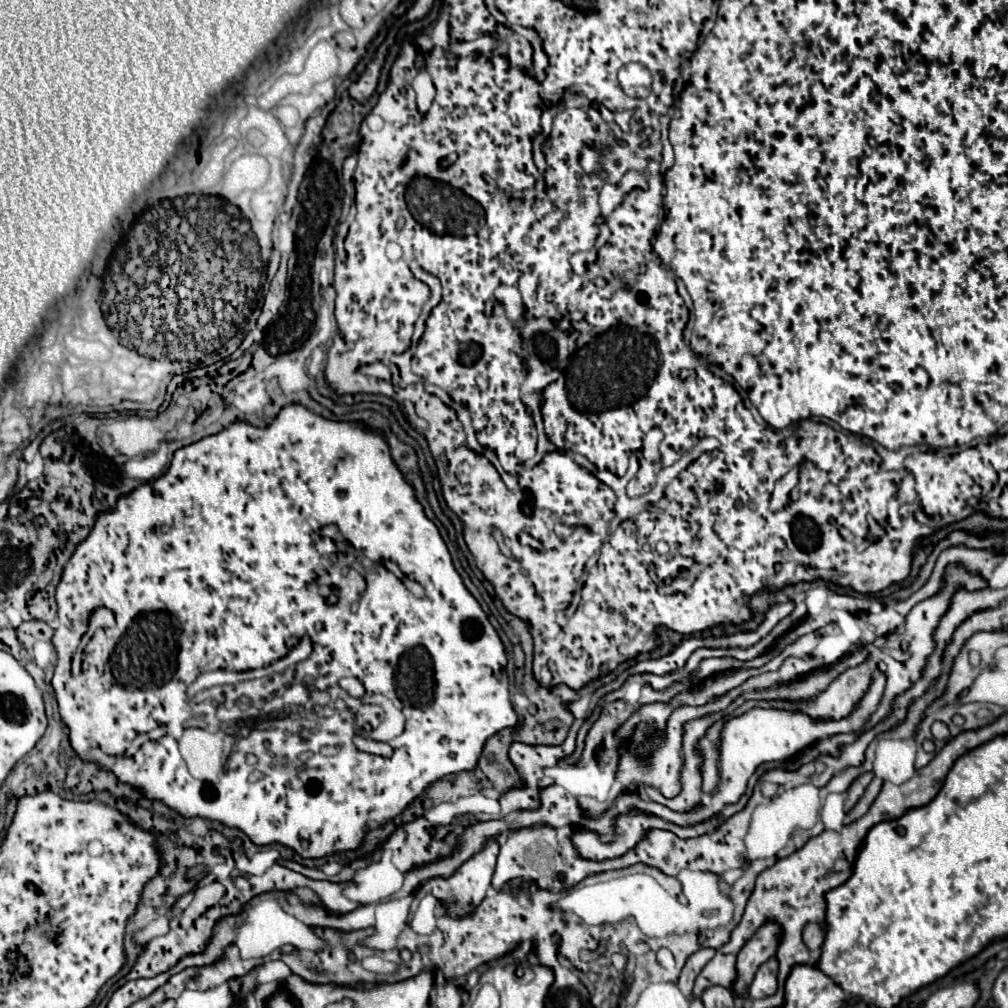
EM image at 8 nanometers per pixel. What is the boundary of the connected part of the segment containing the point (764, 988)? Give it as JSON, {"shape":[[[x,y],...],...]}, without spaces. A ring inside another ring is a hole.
{"shape":[[[775,956],[769,958],[765,964],[761,964],[761,968],[757,970],[749,986],[751,998],[767,998],[775,994],[777,992],[777,972],[779,972],[779,962]]]}

